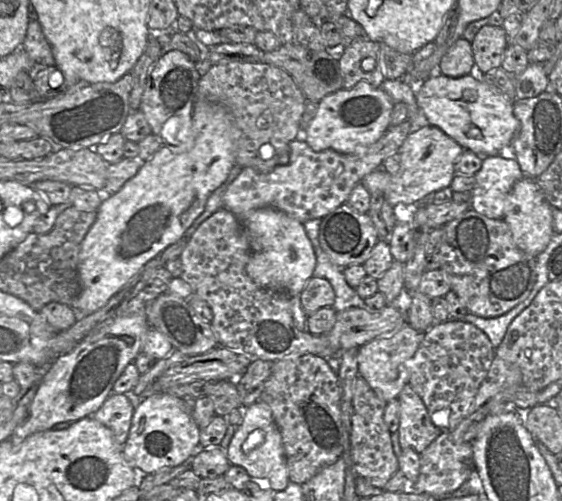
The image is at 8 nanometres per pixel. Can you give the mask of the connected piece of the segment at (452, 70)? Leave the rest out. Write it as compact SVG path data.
M459 38L441 59L438 71L449 77L461 77L474 69L472 45L464 38Z

